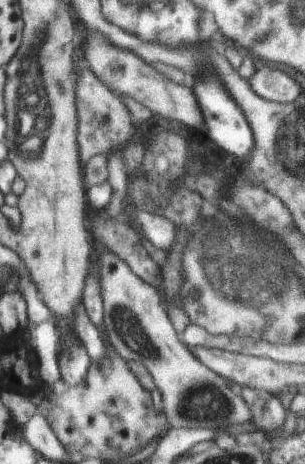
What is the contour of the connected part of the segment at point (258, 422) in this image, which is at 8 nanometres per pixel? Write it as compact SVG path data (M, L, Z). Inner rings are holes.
M248 387L241 388L241 396L246 398L246 403L253 411L254 429L274 431L284 423L285 410L277 397L273 397L268 391Z

